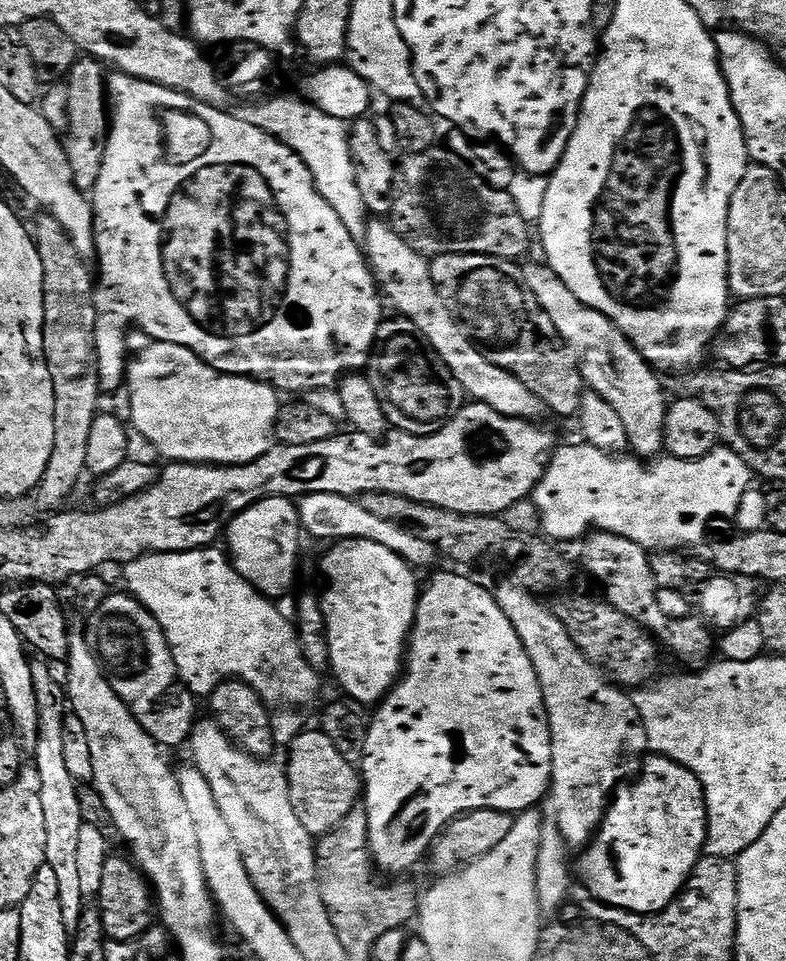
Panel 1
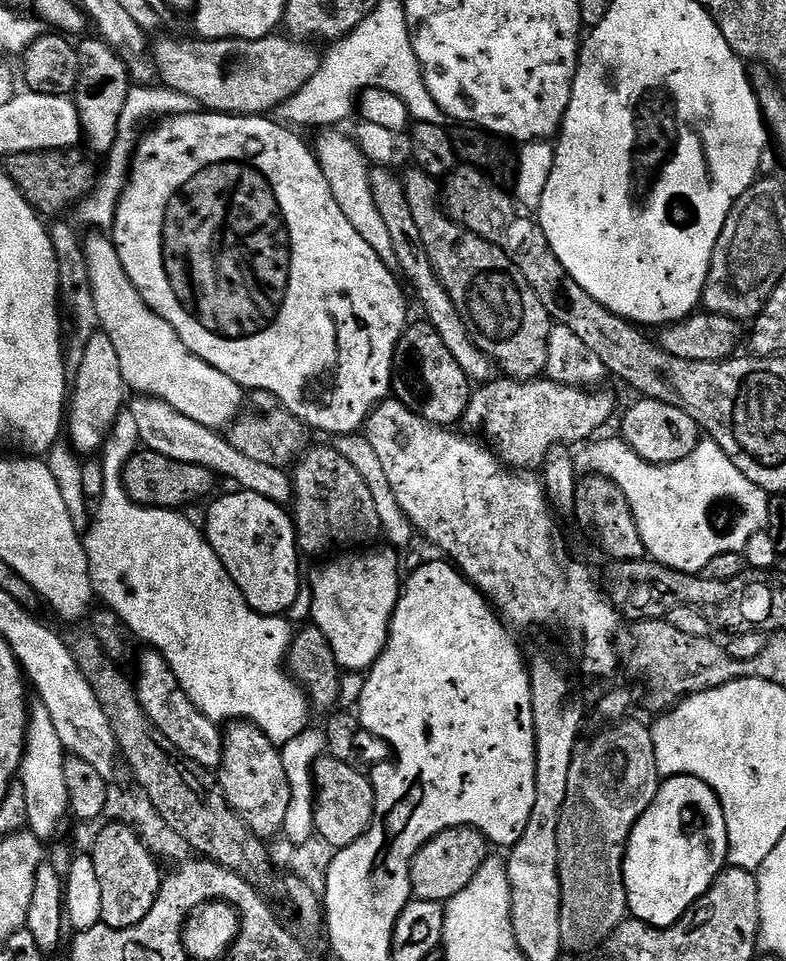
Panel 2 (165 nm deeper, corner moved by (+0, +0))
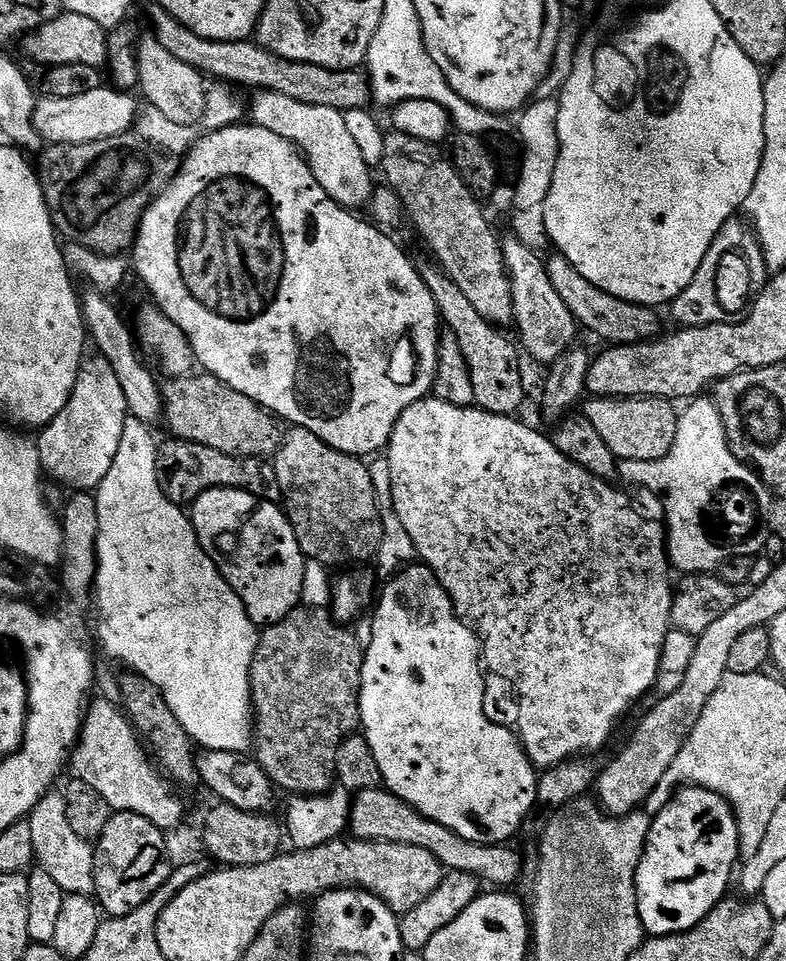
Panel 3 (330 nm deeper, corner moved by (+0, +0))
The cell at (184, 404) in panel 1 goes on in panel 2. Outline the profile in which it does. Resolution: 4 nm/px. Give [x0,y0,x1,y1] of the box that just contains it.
[82,235,245,430]

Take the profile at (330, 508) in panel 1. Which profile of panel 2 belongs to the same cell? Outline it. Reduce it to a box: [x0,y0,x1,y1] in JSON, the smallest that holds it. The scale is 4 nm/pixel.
[130,394,293,506]

